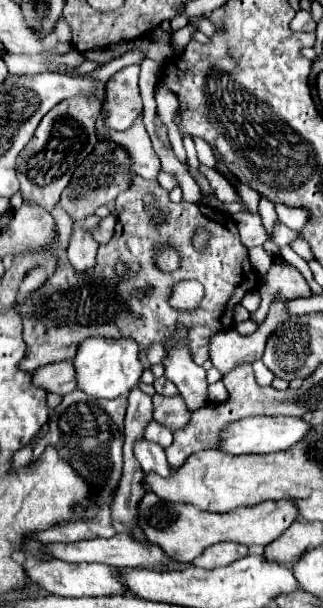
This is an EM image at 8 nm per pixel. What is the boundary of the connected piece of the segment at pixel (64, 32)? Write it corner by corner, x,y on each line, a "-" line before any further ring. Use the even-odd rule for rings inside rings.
60,17
60,19
58,19
58,23
56,23
54,31
56,31
56,35
58,35
58,41
69,44
71,43
72,31
70,31
68,23
64,21
64,17

